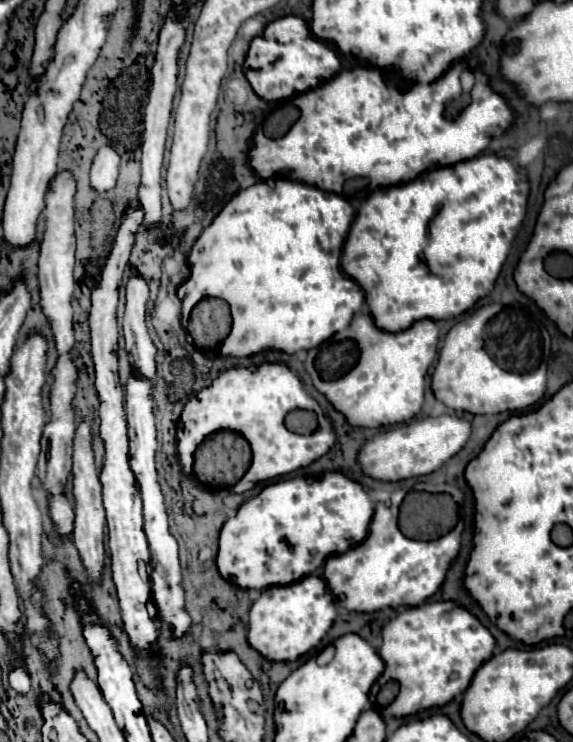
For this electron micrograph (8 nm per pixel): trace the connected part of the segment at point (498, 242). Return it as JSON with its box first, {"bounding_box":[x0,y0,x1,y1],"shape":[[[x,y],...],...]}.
{"bounding_box":[342,154,528,332],"shape":[[[494,154],[434,168],[406,184],[372,192],[360,206],[346,238],[342,270],[362,286],[376,326],[386,332],[398,332],[412,326],[418,318],[454,318],[484,298],[494,288],[526,216],[528,192],[528,178],[508,158]]]}

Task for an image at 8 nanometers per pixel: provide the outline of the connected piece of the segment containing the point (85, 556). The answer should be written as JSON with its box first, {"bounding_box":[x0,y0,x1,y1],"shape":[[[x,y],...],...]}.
{"bounding_box":[72,420,106,580],"shape":[[[82,420],[76,428],[74,438],[74,454],[72,454],[72,484],[74,484],[74,544],[80,550],[82,562],[92,576],[98,580],[104,568],[104,544],[102,544],[102,530],[106,524],[106,512],[102,506],[102,484],[94,466],[94,452],[92,452],[92,432],[90,420]]]}

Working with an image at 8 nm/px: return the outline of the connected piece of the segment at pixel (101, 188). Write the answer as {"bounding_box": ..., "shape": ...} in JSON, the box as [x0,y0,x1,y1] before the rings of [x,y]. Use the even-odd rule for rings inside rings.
{"bounding_box":[90,146,120,192],"shape":[[[102,146],[90,168],[90,186],[96,192],[106,192],[116,186],[120,156],[112,146]]]}

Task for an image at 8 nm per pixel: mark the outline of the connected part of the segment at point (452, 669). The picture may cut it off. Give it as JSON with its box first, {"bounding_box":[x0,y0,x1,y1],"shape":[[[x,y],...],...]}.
{"bounding_box":[372,600,496,718],"shape":[[[430,600],[400,612],[382,628],[382,640],[378,652],[386,668],[372,686],[372,700],[386,682],[396,680],[400,692],[388,709],[393,717],[398,718],[444,706],[456,698],[468,688],[474,672],[494,654],[496,648],[490,630],[470,610],[452,600]]]}

